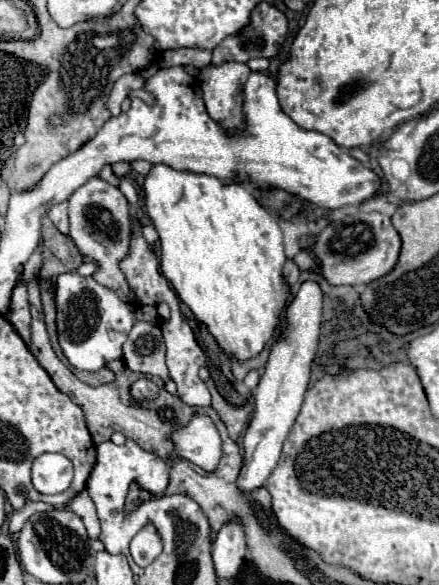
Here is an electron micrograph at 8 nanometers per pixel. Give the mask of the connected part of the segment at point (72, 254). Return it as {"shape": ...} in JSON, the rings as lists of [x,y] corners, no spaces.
{"shape":[[[45,218],[45,222],[43,222],[43,266],[41,266],[41,272],[39,272],[41,288],[43,288],[43,280],[55,280],[61,272],[75,272],[81,264],[83,264],[83,256],[75,248],[73,240],[69,236],[63,236],[53,226],[53,222],[49,218]]]}

